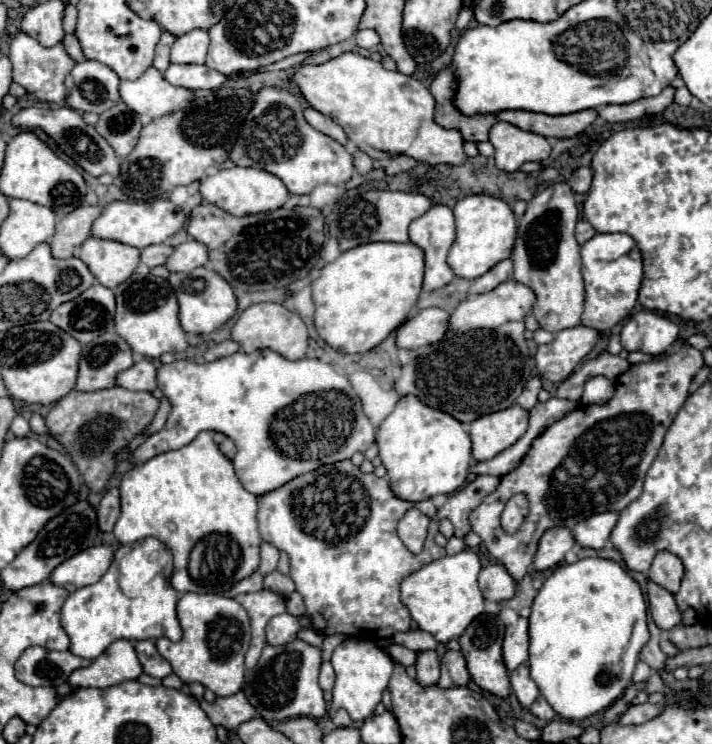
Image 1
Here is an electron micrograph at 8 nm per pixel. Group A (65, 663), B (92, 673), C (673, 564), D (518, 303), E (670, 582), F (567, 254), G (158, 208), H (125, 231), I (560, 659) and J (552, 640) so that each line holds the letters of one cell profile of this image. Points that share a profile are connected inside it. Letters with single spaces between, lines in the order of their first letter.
A
B
C E
D
F
G H
I J

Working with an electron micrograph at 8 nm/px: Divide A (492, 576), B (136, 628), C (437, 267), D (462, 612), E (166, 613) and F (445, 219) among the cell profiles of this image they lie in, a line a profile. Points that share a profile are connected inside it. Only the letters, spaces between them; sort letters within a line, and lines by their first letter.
A
B E
C F
D

